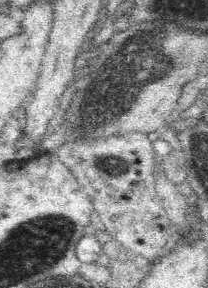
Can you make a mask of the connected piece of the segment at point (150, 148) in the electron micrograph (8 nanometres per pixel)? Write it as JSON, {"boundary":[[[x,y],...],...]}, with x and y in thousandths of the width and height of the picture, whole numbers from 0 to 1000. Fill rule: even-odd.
{"boundary":[[[654,455],[462,497],[308,490],[269,517],[269,542],[327,573],[447,698],[500,802],[635,878],[721,906],[750,906],[837,837],[832,781],[760,677],[740,538],[736,476]]]}

